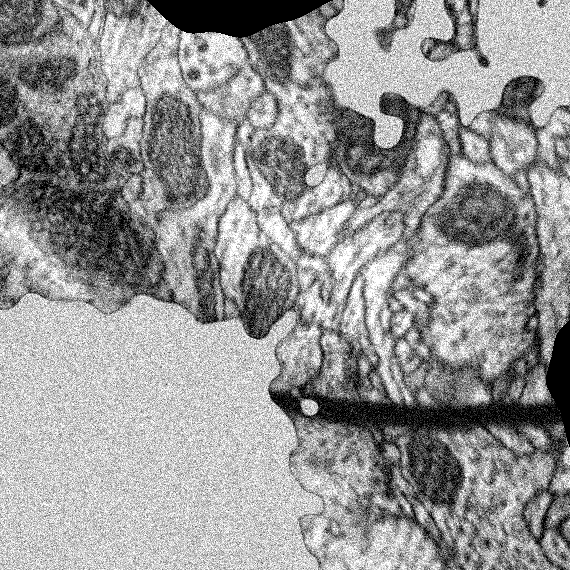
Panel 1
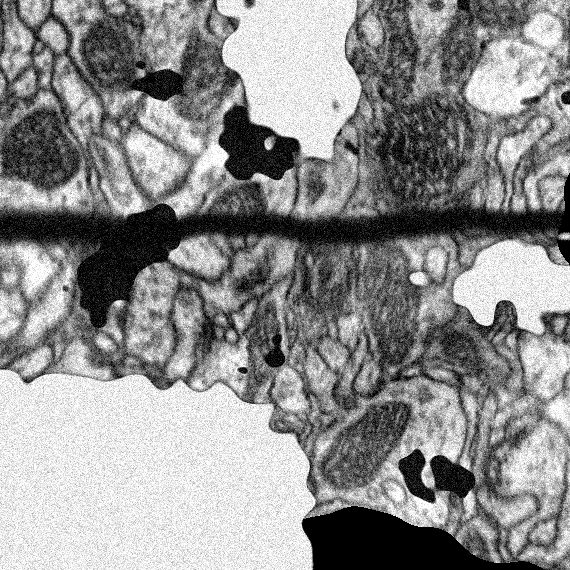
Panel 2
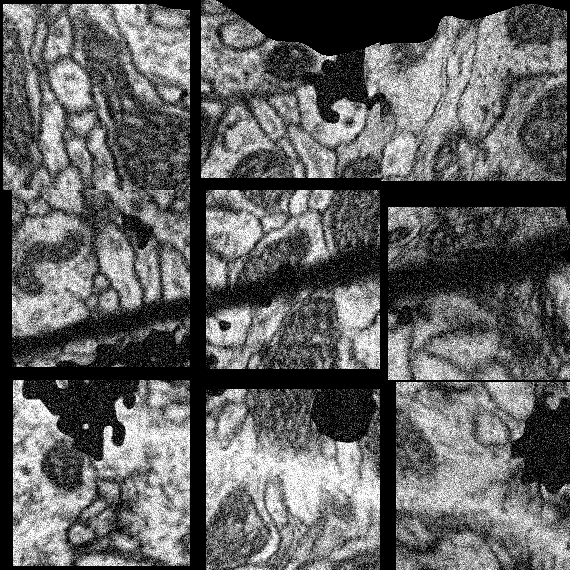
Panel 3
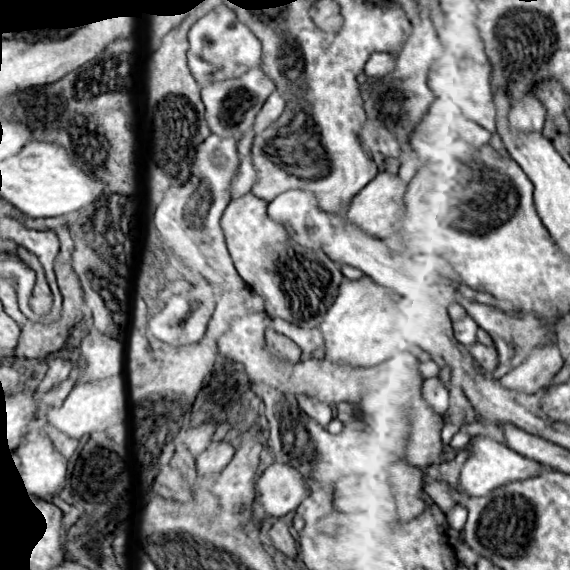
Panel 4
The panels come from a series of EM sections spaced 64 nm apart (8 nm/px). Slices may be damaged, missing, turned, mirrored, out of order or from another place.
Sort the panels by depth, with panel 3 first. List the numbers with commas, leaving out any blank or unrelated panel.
3, 1, 2, 4

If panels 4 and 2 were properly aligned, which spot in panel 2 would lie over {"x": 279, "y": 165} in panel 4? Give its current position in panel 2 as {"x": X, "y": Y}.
{"x": 226, "y": 91}

